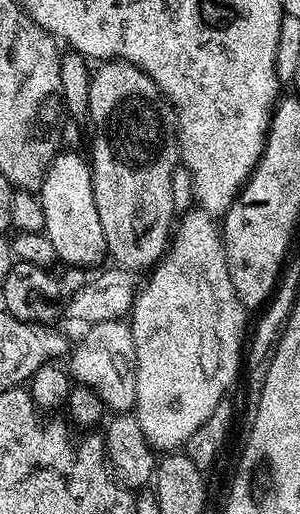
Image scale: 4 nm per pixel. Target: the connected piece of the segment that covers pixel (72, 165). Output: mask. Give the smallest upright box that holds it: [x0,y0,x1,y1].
[40,150,107,270]

